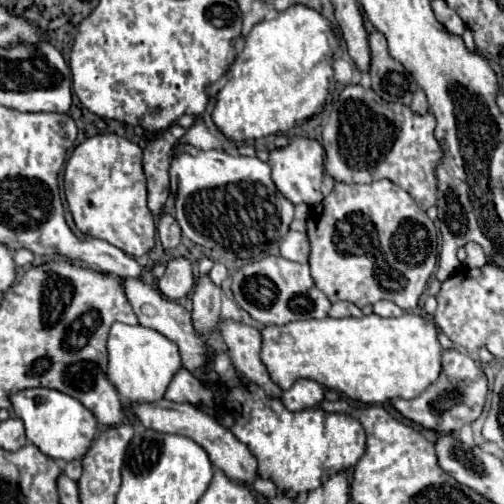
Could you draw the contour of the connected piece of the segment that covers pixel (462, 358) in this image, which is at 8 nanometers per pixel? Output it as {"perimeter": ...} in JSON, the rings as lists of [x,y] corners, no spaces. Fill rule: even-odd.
{"perimeter":[[[444,350],[444,358],[442,358],[442,374],[438,378],[438,382],[434,382],[424,394],[412,398],[412,400],[394,400],[394,408],[408,420],[422,424],[428,430],[434,430],[438,434],[446,434],[446,432],[458,432],[466,422],[474,422],[484,408],[484,400],[486,400],[486,376],[480,370],[480,366],[476,364],[474,358],[470,358],[468,354],[460,352],[460,350]]]}

